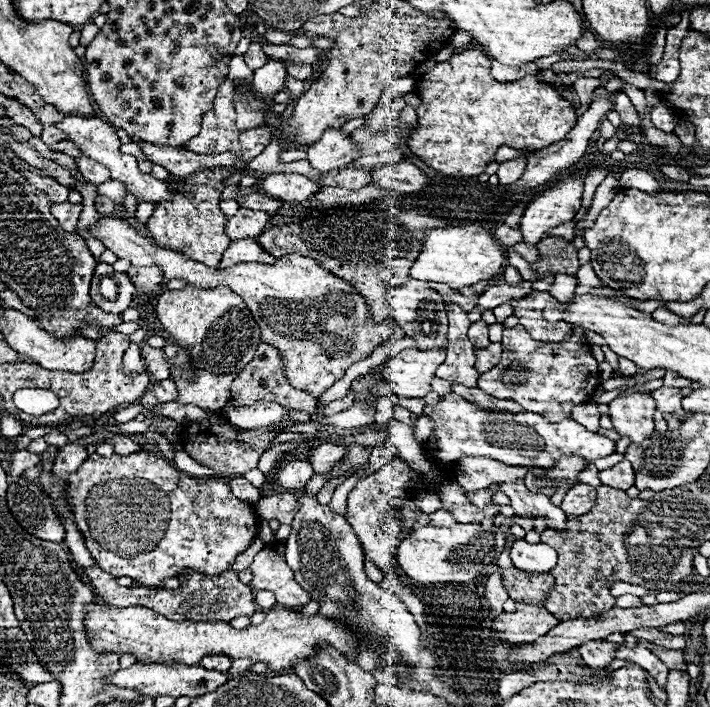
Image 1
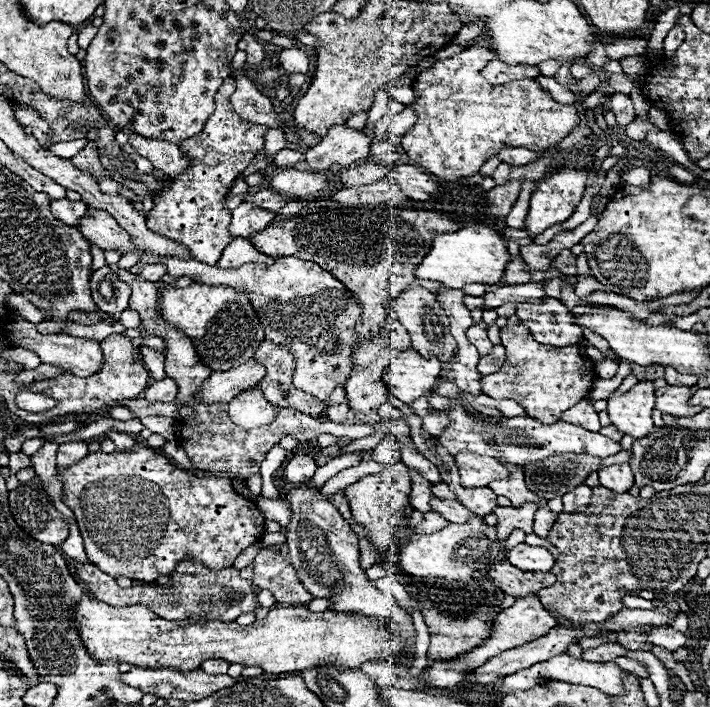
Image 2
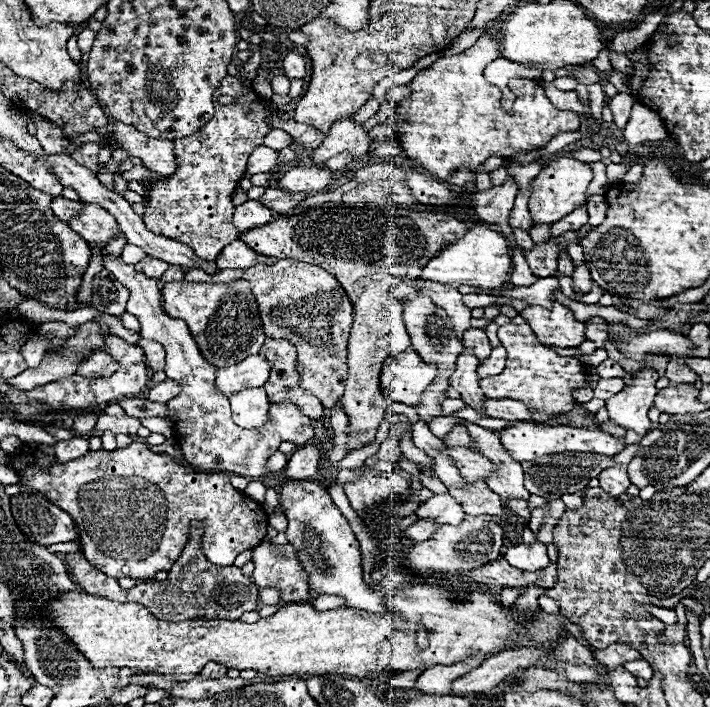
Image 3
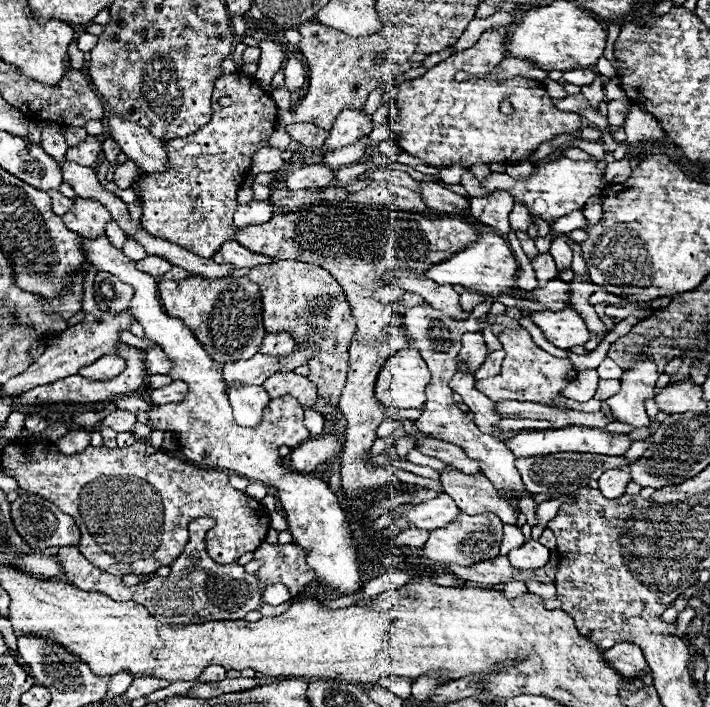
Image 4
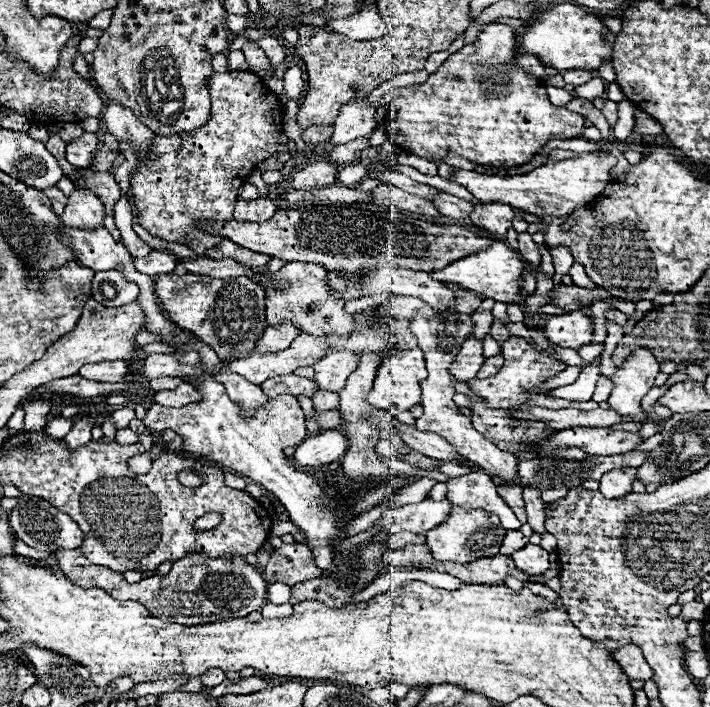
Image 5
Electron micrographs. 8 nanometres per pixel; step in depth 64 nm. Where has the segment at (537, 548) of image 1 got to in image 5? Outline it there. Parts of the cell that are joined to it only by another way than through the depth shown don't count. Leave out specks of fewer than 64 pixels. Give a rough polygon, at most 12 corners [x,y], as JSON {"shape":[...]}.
{"shape":[[528,544],[510,556],[528,576],[538,578],[550,568],[548,552]]}

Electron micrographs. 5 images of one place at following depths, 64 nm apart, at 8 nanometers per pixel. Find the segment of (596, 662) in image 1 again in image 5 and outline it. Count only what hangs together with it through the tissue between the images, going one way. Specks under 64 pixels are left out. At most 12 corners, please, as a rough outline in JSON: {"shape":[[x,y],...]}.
{"shape":[[626,646],[612,652],[628,678],[652,680],[648,666],[638,646]]}

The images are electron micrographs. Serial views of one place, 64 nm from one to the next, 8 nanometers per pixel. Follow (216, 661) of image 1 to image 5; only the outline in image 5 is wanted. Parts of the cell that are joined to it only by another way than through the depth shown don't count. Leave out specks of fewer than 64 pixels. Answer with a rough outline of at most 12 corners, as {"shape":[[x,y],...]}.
{"shape":[[210,670],[202,676],[206,688],[218,686],[224,680],[224,670]]}

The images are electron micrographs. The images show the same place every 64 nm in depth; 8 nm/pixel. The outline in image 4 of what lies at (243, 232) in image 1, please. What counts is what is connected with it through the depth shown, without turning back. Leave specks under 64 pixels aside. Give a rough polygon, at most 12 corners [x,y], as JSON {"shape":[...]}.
{"shape":[[268,200],[238,204],[234,224],[266,224],[274,216]]}

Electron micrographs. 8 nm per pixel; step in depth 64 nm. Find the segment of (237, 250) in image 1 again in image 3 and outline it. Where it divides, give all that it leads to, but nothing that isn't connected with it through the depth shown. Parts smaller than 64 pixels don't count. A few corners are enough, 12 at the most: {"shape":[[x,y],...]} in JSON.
{"shape":[[234,240],[218,254],[216,266],[250,268],[258,260],[274,262]]}

